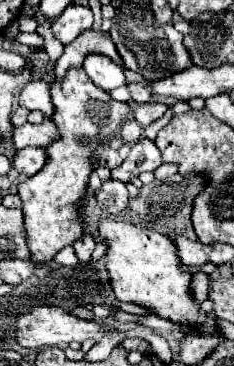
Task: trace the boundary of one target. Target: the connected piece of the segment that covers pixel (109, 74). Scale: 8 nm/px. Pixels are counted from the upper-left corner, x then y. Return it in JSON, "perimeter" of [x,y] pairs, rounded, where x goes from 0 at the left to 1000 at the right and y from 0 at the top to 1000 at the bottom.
{"perimeter":[[[389,150],[380,161],[363,161],[355,189],[363,189],[363,199],[380,205],[380,216],[389,216],[415,238],[432,238],[432,243],[449,243],[449,249],[474,249],[474,243],[543,227],[543,221],[534,221],[534,205],[526,205],[526,189],[500,183],[474,161],[449,161],[449,156],[432,156],[432,150],[423,150],[423,156],[415,156],[415,150]]]}

